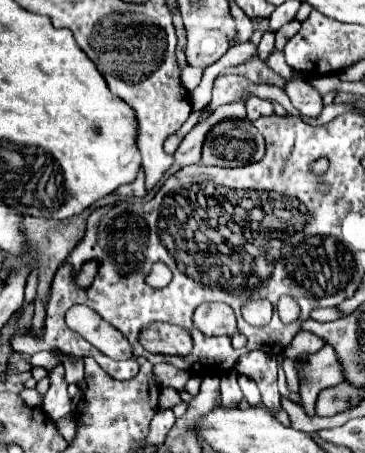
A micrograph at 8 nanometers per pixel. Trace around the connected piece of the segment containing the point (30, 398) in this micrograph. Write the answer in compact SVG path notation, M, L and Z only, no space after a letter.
M24 388L20 393L20 397L29 408L34 408L42 402L42 396L38 393L36 388Z

